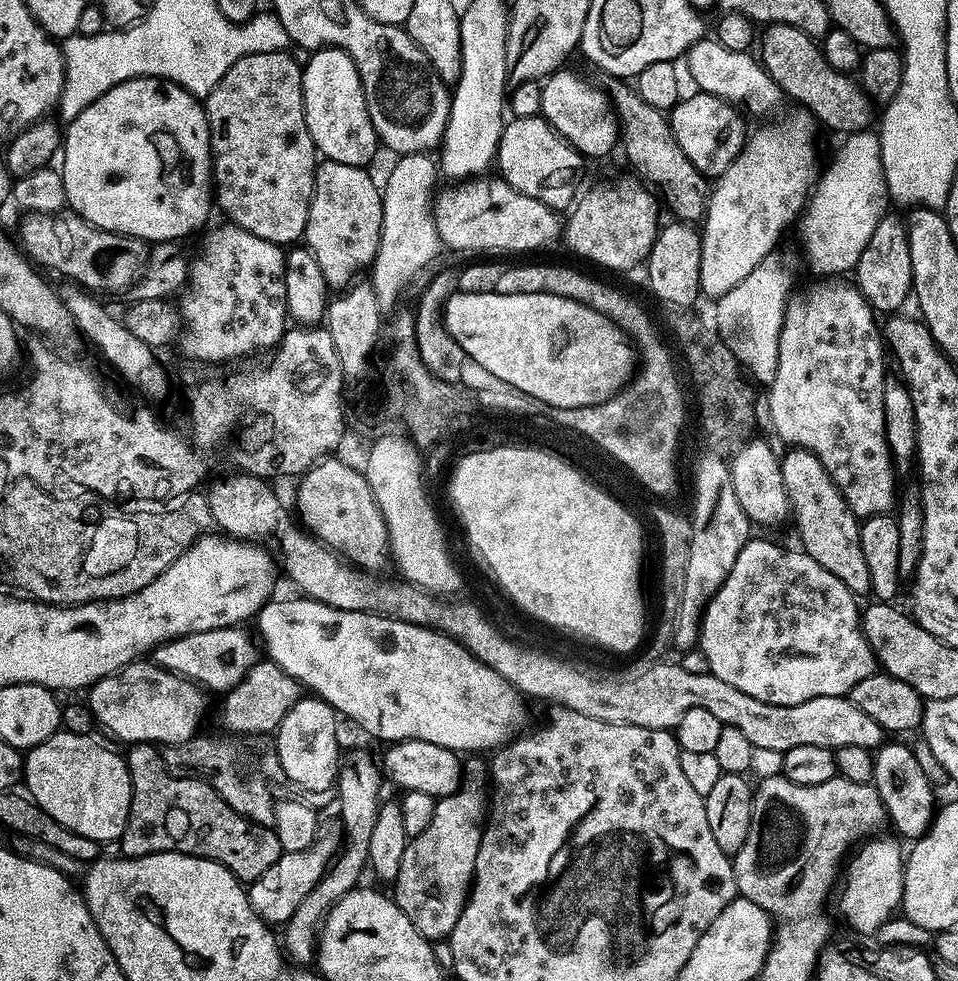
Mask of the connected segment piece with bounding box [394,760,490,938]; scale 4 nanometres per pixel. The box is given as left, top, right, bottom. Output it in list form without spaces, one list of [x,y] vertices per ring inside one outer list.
[[[472,760],[469,764],[467,761],[463,765],[462,772],[464,777],[456,792],[437,799],[434,818],[430,818],[430,826],[426,826],[426,830],[409,839],[402,854],[402,866],[394,881],[396,905],[407,914],[410,922],[414,922],[414,926],[421,934],[429,938],[447,937],[451,933],[452,927],[462,914],[472,887],[472,878],[476,875],[476,855],[480,845],[480,833],[486,823],[486,805],[490,800],[486,789],[490,780],[486,775],[485,761],[484,764],[480,760]]]

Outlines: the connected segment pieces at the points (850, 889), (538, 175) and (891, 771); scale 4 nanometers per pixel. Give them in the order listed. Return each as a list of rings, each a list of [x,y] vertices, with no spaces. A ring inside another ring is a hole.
[[[872,840],[859,845],[860,853],[849,859],[848,877],[844,880],[844,916],[860,932],[874,934],[881,924],[893,919],[892,912],[904,898],[904,862],[902,848],[888,840]]]
[[[520,114],[512,118],[516,120],[509,119],[500,135],[498,164],[508,171],[507,179],[512,182],[516,182],[516,179],[533,180],[544,188],[560,188],[570,183],[586,163],[585,157],[543,115],[528,115]]]
[[[885,743],[874,756],[874,783],[880,800],[884,803],[884,811],[890,824],[892,820],[893,826],[902,835],[909,836],[909,841],[919,840],[927,832],[928,825],[934,819],[931,811],[929,813],[919,812],[916,808],[908,808],[904,812],[907,804],[921,804],[924,808],[932,804],[932,784],[928,781],[928,776],[924,773],[919,758],[904,744]]]

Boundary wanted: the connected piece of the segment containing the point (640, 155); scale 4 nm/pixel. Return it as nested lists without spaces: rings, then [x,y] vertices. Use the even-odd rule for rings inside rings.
[[[620,82],[617,84],[620,85],[618,85],[617,88],[614,90],[611,89],[610,95],[612,97],[613,103],[616,105],[616,115],[620,121],[620,131],[622,133],[622,148],[624,144],[624,152],[626,155],[628,155],[629,162],[634,164],[638,169],[644,171],[645,174],[648,175],[649,178],[652,179],[658,187],[660,187],[661,193],[659,192],[659,195],[662,197],[662,200],[662,195],[664,195],[665,202],[668,203],[670,207],[672,207],[672,212],[674,215],[676,215],[673,217],[679,218],[681,221],[684,222],[699,221],[706,211],[706,197],[709,195],[710,192],[709,185],[704,185],[704,180],[706,180],[705,173],[701,172],[700,169],[696,167],[694,161],[691,160],[691,158],[689,158],[688,155],[686,155],[686,153],[684,153],[683,150],[680,148],[680,144],[676,140],[676,133],[670,123],[669,117],[665,115],[665,113],[661,111],[661,109],[655,108],[654,106],[650,106],[647,102],[645,102],[645,100],[643,100],[643,98],[641,98],[641,96],[638,93],[636,93],[635,87],[628,85],[627,88],[627,86],[624,85],[627,83],[624,82]]]

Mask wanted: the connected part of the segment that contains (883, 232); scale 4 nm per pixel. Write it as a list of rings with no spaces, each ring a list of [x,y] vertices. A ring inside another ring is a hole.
[[[885,214],[870,235],[866,248],[862,250],[860,260],[854,267],[857,287],[868,299],[868,303],[880,314],[892,314],[904,304],[914,288],[912,279],[912,255],[908,245],[908,230],[903,219]]]

